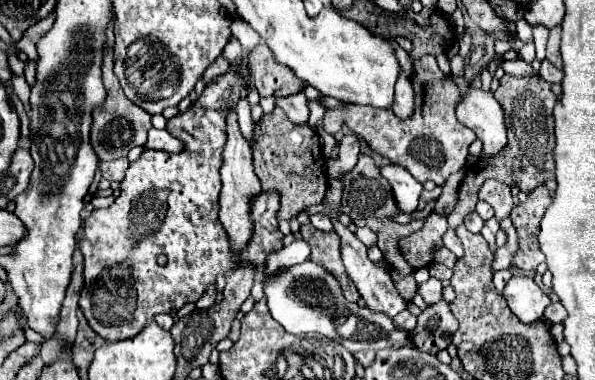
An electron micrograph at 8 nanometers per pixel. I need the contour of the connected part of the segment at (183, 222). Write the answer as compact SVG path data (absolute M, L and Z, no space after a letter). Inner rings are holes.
M228 70L224 76L206 86L202 96L194 106L210 112L206 118L172 118L168 120L166 130L176 136L184 148L178 154L170 154L164 150L144 150L142 156L130 164L126 176L122 180L120 196L110 208L94 210L84 220L84 236L80 238L80 252L84 254L84 288L80 292L80 310L86 316L90 328L108 342L118 342L126 338L134 338L158 312L170 312L172 308L180 308L186 302L196 302L208 286L216 284L220 274L234 272L238 262L254 266L264 274L266 260L270 252L282 248L284 234L278 228L278 210L280 210L280 194L274 191L261 192L253 198L250 211L252 220L252 238L244 252L232 252L228 232L218 220L218 198L222 190L220 180L220 164L222 164L222 148L226 138L226 114L236 102L248 94L248 78L242 74ZM166 254L168 264L160 266L156 258Z

